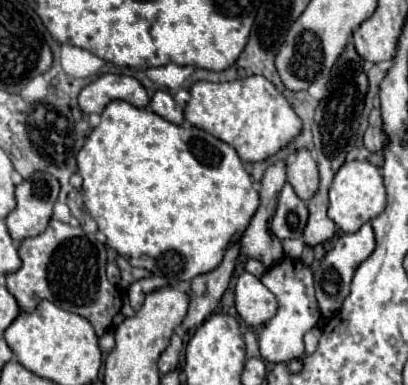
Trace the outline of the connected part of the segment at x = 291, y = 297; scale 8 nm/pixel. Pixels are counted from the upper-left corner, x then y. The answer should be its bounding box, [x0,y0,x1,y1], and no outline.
[258,256,320,364]

